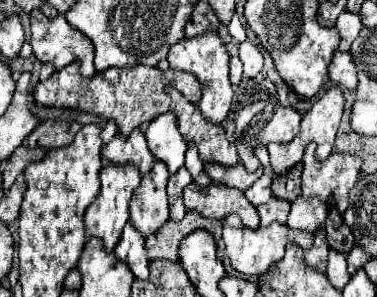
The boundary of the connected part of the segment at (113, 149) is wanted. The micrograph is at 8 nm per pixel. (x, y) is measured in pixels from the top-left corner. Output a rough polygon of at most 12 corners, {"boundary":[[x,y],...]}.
{"boundary":[[134,129],[116,135],[102,157],[116,165],[136,165],[140,175],[154,167],[146,137]]}

